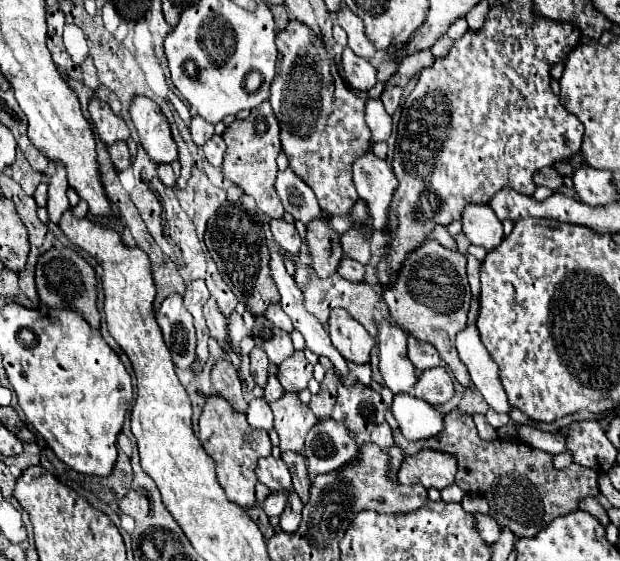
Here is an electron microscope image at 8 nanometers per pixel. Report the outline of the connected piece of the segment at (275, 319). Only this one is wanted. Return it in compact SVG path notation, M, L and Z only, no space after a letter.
M272 305L272 307L268 307L268 315L266 315L266 319L270 319L274 325L282 327L282 329L288 331L288 333L294 331L294 327L292 327L292 323L290 323L290 317L282 311L280 305Z

